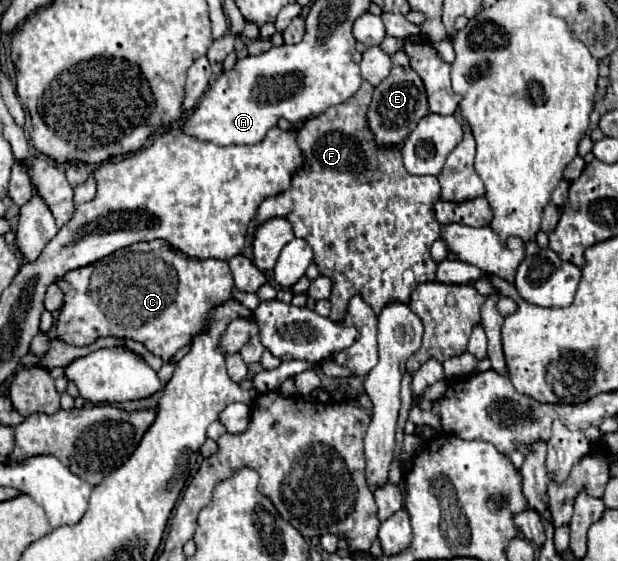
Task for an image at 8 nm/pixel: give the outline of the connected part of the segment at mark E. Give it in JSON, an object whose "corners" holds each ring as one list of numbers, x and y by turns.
{"corners":[[393,66,389,76,379,86,375,86,373,100,367,110,367,124,379,148,389,148,389,146,401,148,401,144,405,144,405,140,409,138,409,132,417,126,417,120,421,120,421,116,427,114,429,114,427,94,419,74,413,68]]}

